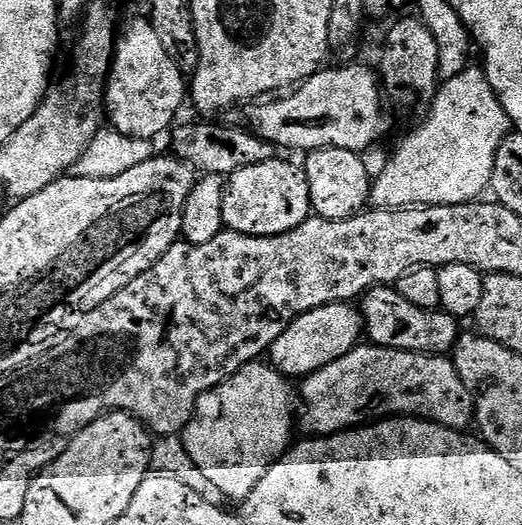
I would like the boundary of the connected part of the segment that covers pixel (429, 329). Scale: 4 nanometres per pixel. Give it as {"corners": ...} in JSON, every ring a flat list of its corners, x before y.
{"corners":[[376,286,362,297,361,311,365,336,374,347,423,352,427,356,447,356,454,353,461,335,460,321,442,310,421,309,407,301,395,286]]}

